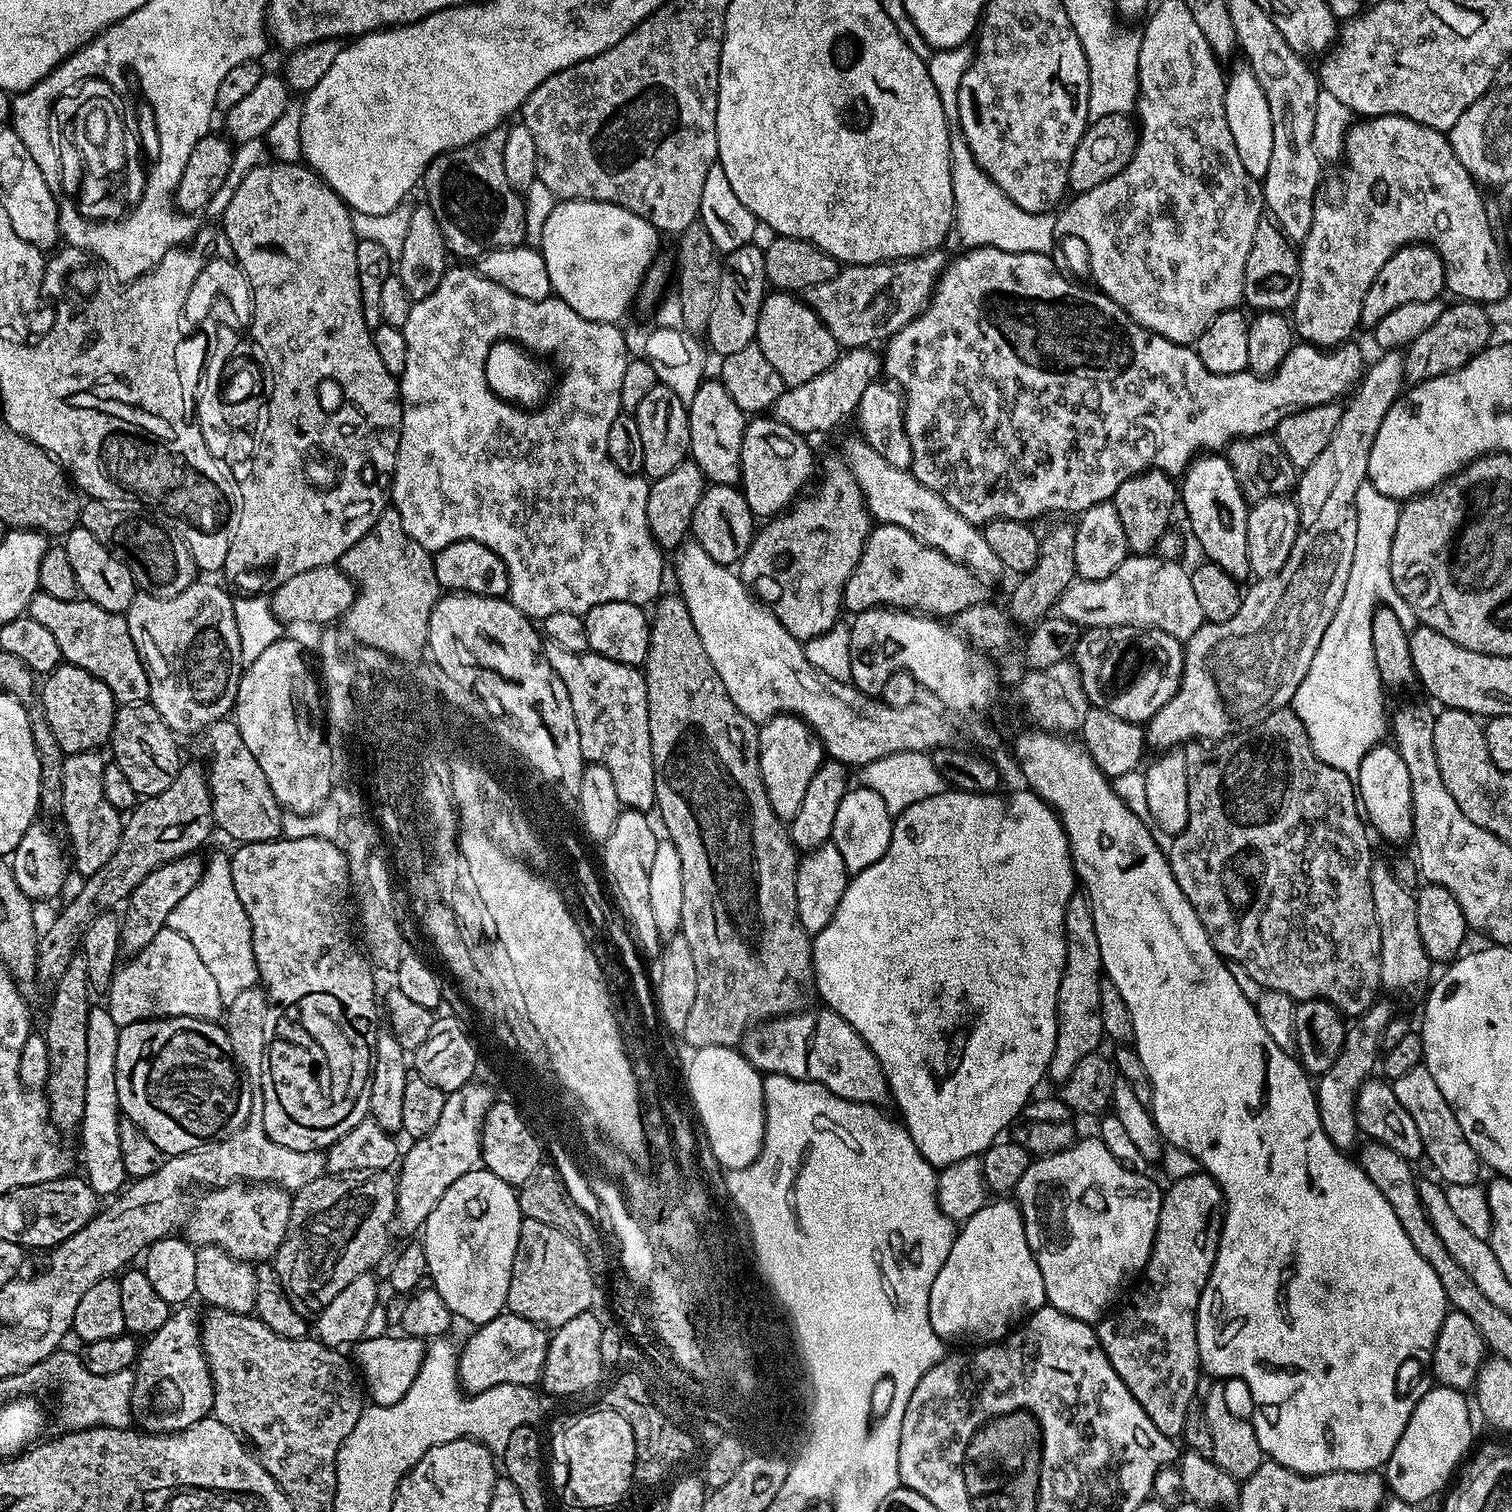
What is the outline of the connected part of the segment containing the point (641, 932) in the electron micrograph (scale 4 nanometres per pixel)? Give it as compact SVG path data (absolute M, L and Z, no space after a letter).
M638 808L621 811L618 822L614 822L614 830L610 830L610 838L606 838L606 842L602 845L602 852L604 852L604 872L608 875L606 884L608 888L612 887L612 892L616 895L614 904L619 915L626 921L639 951L644 954L646 952L656 954L661 951L662 937L658 930L658 922L654 922L654 909L650 906L648 868L654 862L658 833L652 829L648 815L647 811Z

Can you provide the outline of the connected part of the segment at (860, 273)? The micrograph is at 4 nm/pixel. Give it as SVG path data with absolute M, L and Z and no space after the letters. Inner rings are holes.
M937 250L935 252L923 252L920 256L913 256L911 258L905 258L903 260L886 260L883 264L850 264L841 267L840 273L834 278L830 278L830 282L822 282L818 291L815 293L816 300L814 299L814 307L818 318L826 325L830 330L830 334L834 334L837 344L841 349L847 350L851 348L867 348L875 345L875 340L881 340L881 342L887 342L892 339L894 334L898 334L905 326L912 320L916 320L925 312L930 301L933 299L934 293L938 288L938 281L946 267L946 259L944 260L943 251Z

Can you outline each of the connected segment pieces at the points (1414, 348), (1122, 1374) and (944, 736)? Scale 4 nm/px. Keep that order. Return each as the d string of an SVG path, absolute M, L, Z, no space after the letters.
M1452 302L1438 314L1438 322L1430 326L1424 333L1418 334L1414 342L1410 342L1404 353L1404 379L1415 386L1430 378L1438 378L1442 374L1450 374L1458 370L1468 360L1473 360L1479 352L1489 347L1493 339L1494 325L1488 320L1488 309L1475 302Z
M1195 1171L1189 1176L1178 1177L1169 1188L1163 1189L1152 1253L1131 1289L1132 1297L1128 1301L1125 1299L1115 1311L1105 1315L1095 1325L1098 1342L1110 1358L1110 1366L1114 1366L1118 1378L1126 1382L1126 1390L1134 1394L1138 1406L1146 1410L1150 1422L1154 1422L1162 1434L1173 1438L1183 1437L1187 1416L1193 1407L1191 1404L1197 1399L1195 1387L1202 1369L1196 1337L1196 1311L1202 1290L1212 1273L1224 1225L1224 1195L1220 1183L1206 1171Z
M685 542L675 556L676 584L680 587L677 589L690 610L698 638L702 638L706 658L710 658L710 666L718 670L718 678L722 678L722 686L726 686L726 694L730 694L734 706L738 706L746 718L763 722L775 716L795 714L816 733L825 753L845 766L863 766L900 751L931 753L932 749L949 747L955 741L952 740L956 736L955 726L943 716L945 713L935 703L927 704L924 698L920 698L915 704L895 708L884 703L883 699L859 692L851 682L838 682L838 678L830 678L826 670L814 666L806 658L804 644L795 640L768 606L761 604L749 592L748 585L731 567L714 562L714 558L710 558L700 544Z

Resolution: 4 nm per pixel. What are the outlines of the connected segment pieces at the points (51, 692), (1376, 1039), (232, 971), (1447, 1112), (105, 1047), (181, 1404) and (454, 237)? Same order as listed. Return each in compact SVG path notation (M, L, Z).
M61 662L53 672L47 673L48 680L39 689L42 715L50 722L50 730L58 738L58 746L66 754L73 752L91 752L109 743L116 709L118 707L110 690L94 674L78 666Z
M1388 998L1377 999L1375 1004L1370 1005L1360 1016L1355 1017L1356 1024L1347 1029L1342 1042L1342 1054L1338 1054L1334 1066L1326 1070L1315 1081L1314 1091L1316 1093L1316 1105L1318 1106L1318 1118L1322 1122L1322 1130L1334 1142L1334 1146L1341 1150L1355 1149L1358 1144L1358 1129L1356 1124L1356 1099L1357 1092L1364 1084L1365 1080L1373 1075L1372 1067L1377 1067L1378 1057L1382 1052L1382 1041L1384 1031L1387 1030L1394 1010L1392 1010L1393 1001Z
M227 855L216 856L207 861L204 876L200 884L174 906L167 927L182 934L198 950L202 962L210 974L214 974L214 982L218 982L218 994L222 994L225 1005L234 1002L235 996L242 990L253 987L257 983L256 963L252 949L252 927L248 921L242 902L238 902L238 894L234 890L232 866Z
M1421 1066L1402 1074L1402 1078L1391 1081L1391 1086L1395 1097L1418 1126L1424 1147L1423 1155L1432 1163L1433 1170L1437 1172L1435 1175L1445 1185L1466 1186L1477 1183L1481 1179L1480 1172L1482 1173L1480 1159L1478 1154L1474 1154L1474 1146L1466 1142L1466 1134L1462 1134L1462 1126L1458 1126L1458 1118L1454 1118L1454 1110L1450 1110L1450 1102L1442 1098L1442 1090L1438 1090L1434 1074L1430 1074L1428 1068Z
M93 1005L87 1016L86 1032L86 1103L83 1121L78 1129L82 1142L84 1176L99 1197L119 1193L128 1175L122 1162L121 1147L118 1144L120 1111L117 1098L117 1052L120 1029L110 1017L107 1007Z
M177 1307L164 1325L147 1337L145 1344L148 1345L145 1348L143 1345L138 1352L134 1365L132 1414L135 1423L149 1434L181 1432L212 1411L212 1375L200 1347L198 1312L196 1316L190 1307Z
M507 127L492 128L490 134L482 134L482 138L473 144L438 154L424 172L422 189L428 195L427 206L434 210L434 218L438 218L438 226L444 235L444 244L453 257L479 258L490 250L512 248L515 244L525 243L524 204L520 201L523 199L521 193L515 192L510 182L506 182L506 169L502 167L502 149L506 147L507 137Z

